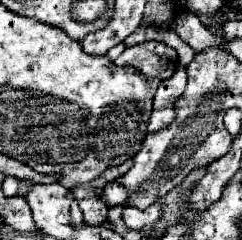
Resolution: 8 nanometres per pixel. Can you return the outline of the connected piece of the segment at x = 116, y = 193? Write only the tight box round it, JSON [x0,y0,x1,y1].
[102,181,126,205]

